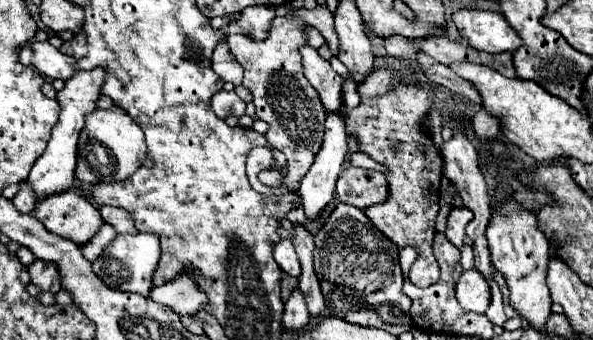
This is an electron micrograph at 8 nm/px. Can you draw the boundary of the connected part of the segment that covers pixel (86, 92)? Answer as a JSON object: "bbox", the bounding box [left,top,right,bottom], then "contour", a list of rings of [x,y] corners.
{"bbox":[27,69,105,201],"contour":[[[93,69],[93,71],[77,71],[69,81],[65,81],[65,87],[57,93],[57,103],[61,105],[59,121],[55,123],[51,131],[51,139],[47,143],[45,153],[35,161],[27,181],[35,193],[35,199],[41,201],[41,197],[51,197],[57,193],[63,193],[73,187],[73,173],[75,173],[75,155],[77,155],[77,141],[79,133],[85,123],[85,115],[95,111],[95,101],[101,93],[101,83],[105,81],[105,69]]]}

